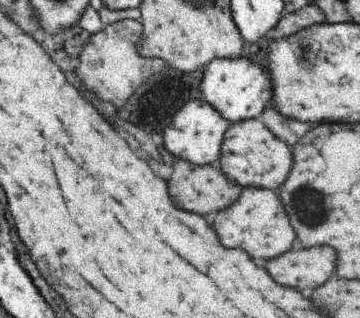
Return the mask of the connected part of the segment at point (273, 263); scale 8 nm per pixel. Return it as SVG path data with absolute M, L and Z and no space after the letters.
M315 246L307 250L285 251L268 259L264 268L275 282L300 291L325 284L335 266L337 250L331 250L331 246Z

